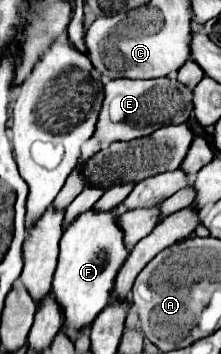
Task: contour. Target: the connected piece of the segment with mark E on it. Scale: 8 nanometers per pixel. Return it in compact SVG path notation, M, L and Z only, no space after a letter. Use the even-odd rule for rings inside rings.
M161 77L147 81L113 79L105 85L105 101L99 113L95 135L91 139L101 147L109 147L115 141L131 141L137 137L145 137L159 127L171 125L171 117L173 123L185 123L191 117L191 109L193 109L193 91L181 85L175 77ZM155 109L157 109L157 125L155 125Z

